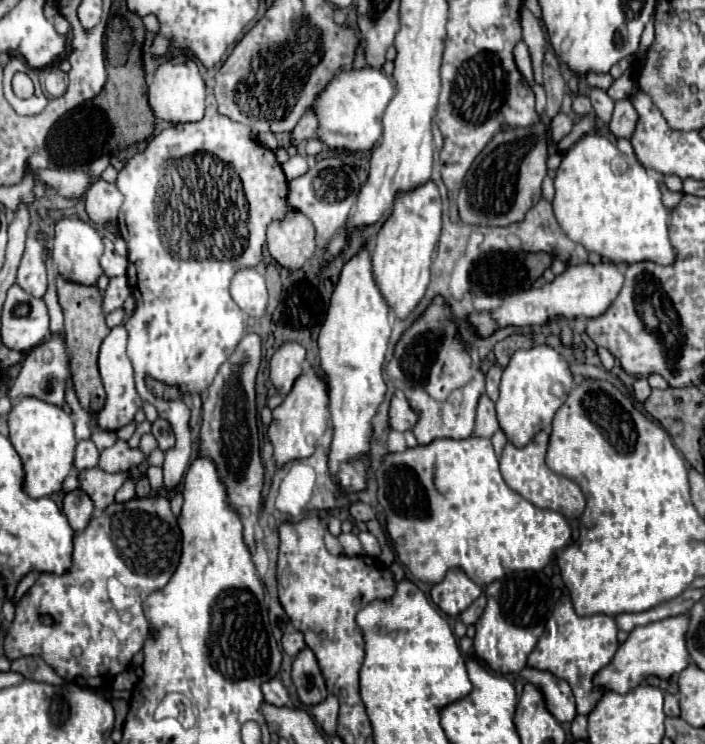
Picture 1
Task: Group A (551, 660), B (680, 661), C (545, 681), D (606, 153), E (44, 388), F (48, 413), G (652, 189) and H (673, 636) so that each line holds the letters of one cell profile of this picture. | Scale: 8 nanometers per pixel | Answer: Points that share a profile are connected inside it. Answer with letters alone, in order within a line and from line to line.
A
B H
C
D G
E
F

